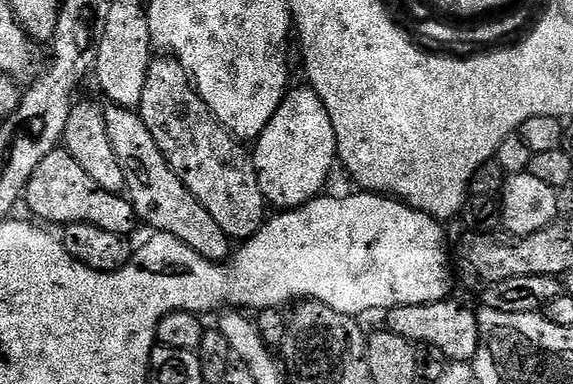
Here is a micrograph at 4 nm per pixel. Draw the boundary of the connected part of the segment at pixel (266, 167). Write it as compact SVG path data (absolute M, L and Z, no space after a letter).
M312 88L290 89L279 104L275 116L263 128L255 140L257 151L251 159L257 167L258 180L264 194L264 201L270 207L292 210L304 202L318 197L338 161L337 137L331 124L331 116L320 95Z

